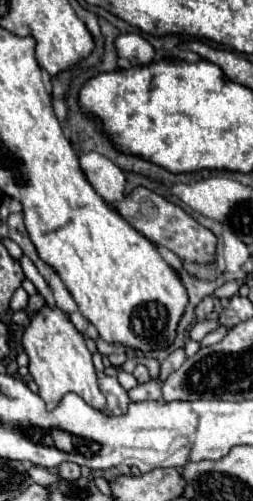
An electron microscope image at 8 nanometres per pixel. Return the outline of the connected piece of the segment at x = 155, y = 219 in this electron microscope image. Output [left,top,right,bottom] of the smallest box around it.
[115,187,215,263]

